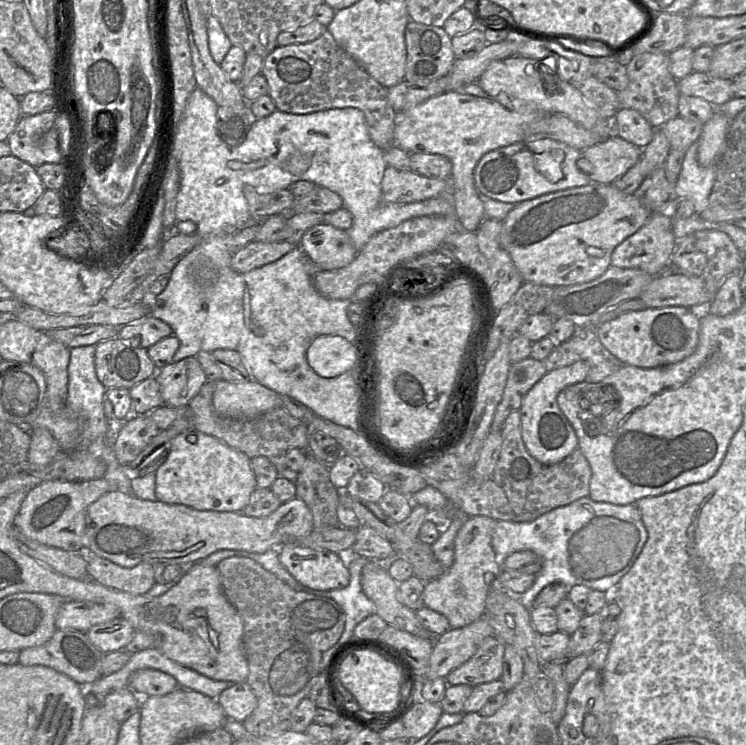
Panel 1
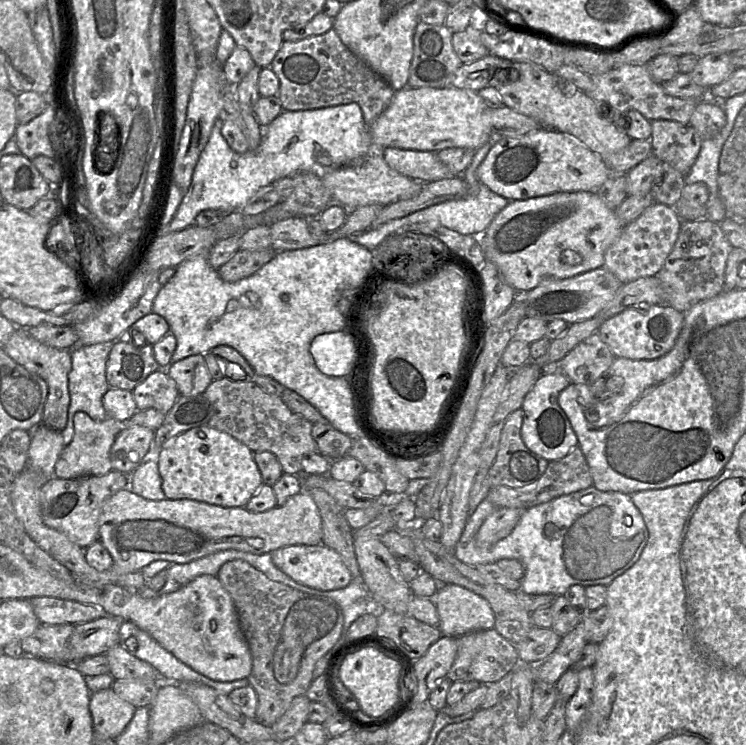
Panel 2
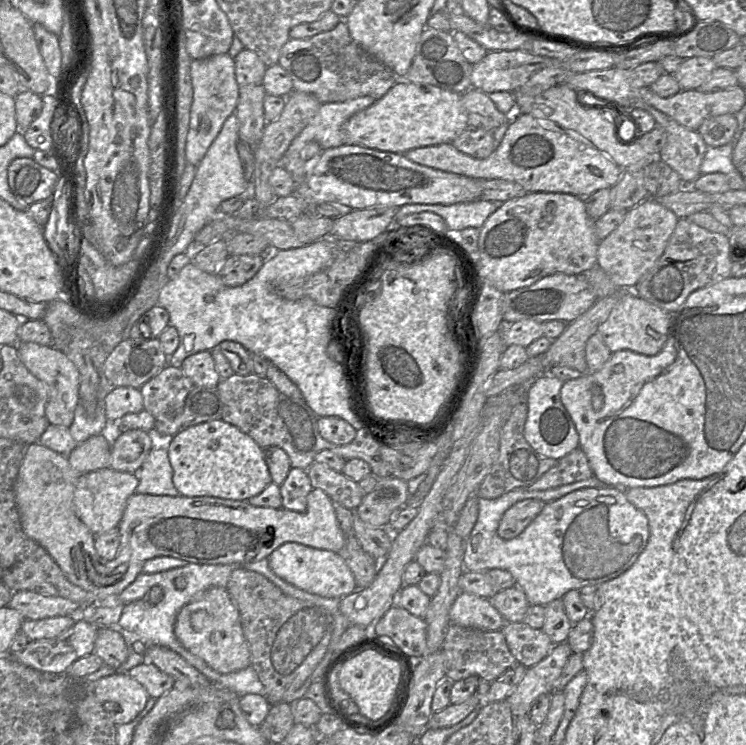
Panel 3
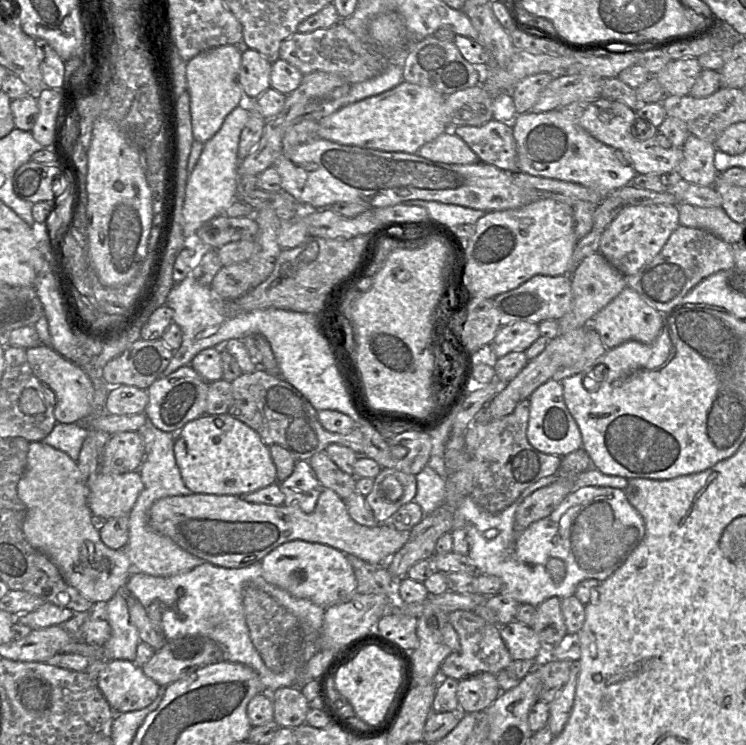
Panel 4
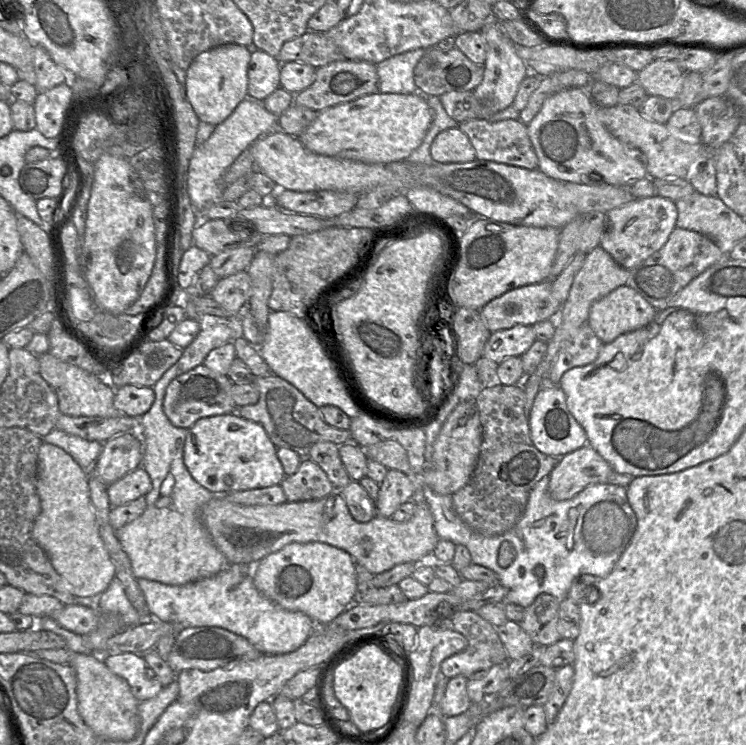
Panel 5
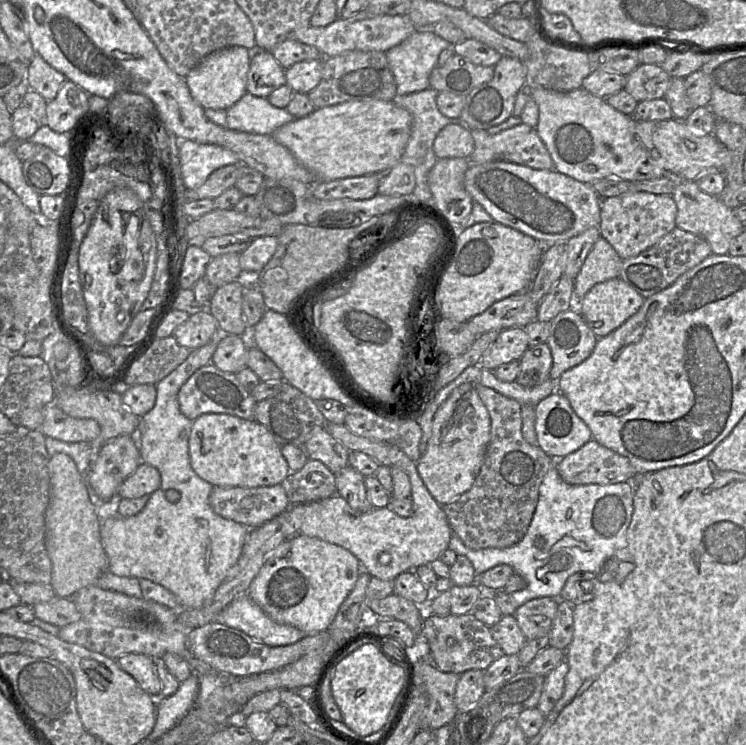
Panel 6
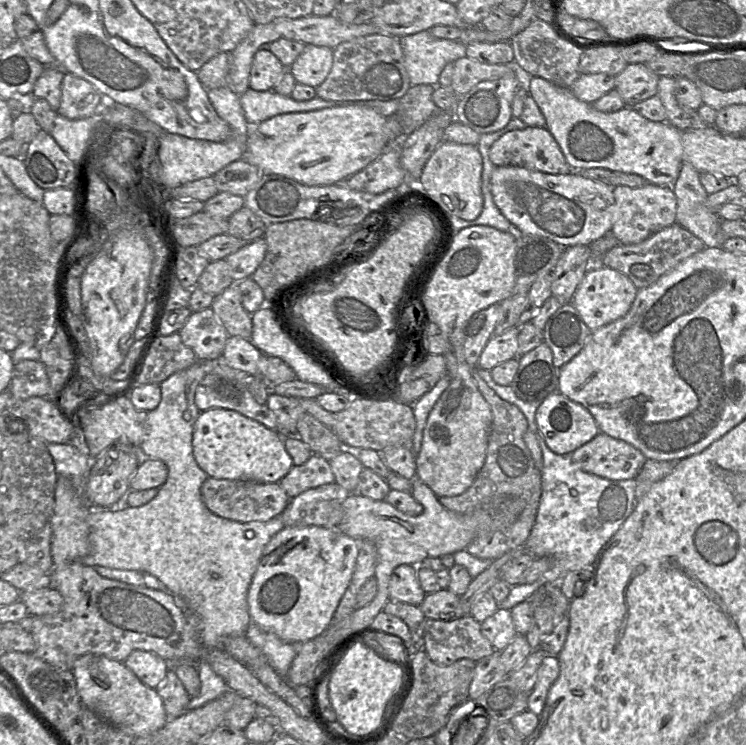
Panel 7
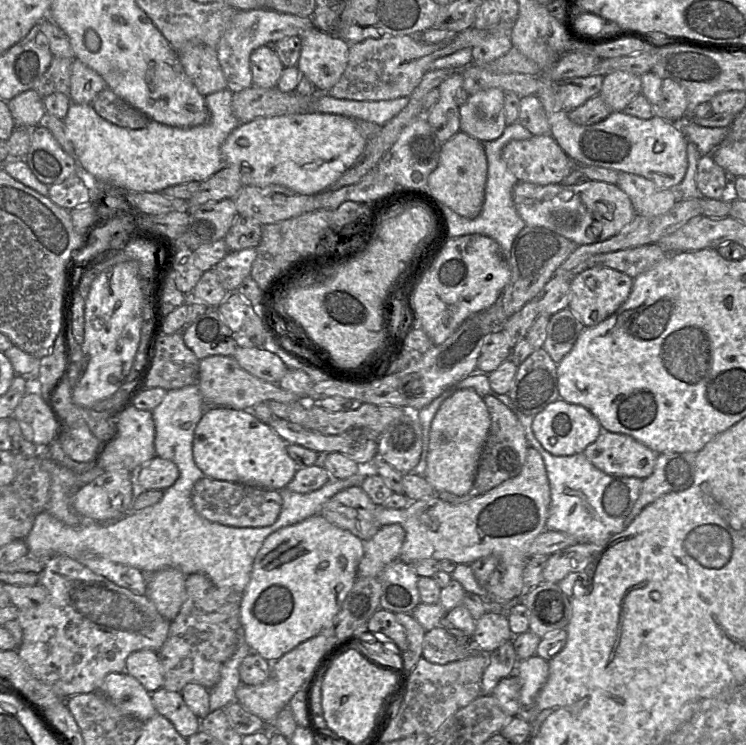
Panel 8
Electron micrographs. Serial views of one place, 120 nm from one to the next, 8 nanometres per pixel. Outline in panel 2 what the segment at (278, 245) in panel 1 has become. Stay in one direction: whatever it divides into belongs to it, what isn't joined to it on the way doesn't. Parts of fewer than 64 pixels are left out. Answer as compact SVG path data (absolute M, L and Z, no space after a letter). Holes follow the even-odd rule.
M272 248L263 250L239 249L217 269L217 272L224 281L235 282L257 272L276 253Z

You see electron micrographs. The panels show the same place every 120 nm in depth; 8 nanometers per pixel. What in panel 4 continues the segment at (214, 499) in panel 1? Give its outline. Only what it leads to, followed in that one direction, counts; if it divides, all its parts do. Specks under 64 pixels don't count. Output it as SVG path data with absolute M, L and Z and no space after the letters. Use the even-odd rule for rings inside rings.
M228 413L204 414L186 423L173 450L183 482L194 494L242 496L277 482L269 446L255 430Z

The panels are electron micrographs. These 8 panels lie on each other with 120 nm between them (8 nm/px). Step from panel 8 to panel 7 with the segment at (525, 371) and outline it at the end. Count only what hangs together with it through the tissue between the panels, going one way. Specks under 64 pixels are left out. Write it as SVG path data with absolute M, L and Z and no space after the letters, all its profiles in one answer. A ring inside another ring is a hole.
M546 343L517 358L518 370L511 383L517 397L524 402L542 403L549 394L557 392L559 369L554 366L552 350Z

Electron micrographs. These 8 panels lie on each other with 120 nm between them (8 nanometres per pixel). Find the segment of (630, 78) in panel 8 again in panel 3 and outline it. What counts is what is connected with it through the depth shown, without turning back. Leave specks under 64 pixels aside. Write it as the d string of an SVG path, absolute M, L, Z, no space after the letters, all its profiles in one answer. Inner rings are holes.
M692 57L683 59L673 74L682 90L699 89L717 66L712 58Z

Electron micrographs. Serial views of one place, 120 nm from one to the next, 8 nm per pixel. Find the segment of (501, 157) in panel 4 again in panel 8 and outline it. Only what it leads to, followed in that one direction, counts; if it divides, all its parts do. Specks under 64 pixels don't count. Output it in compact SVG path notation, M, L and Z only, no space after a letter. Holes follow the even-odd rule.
M550 133L510 141L502 150L502 158L519 181L539 185L560 184L572 171L571 159Z

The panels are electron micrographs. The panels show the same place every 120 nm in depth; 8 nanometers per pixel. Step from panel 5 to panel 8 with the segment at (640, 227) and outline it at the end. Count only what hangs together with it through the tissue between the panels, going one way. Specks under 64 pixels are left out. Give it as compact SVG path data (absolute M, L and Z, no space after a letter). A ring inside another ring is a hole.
M619 172L617 183L630 198L637 215L653 217L668 212L678 201L673 188L660 188L637 174Z

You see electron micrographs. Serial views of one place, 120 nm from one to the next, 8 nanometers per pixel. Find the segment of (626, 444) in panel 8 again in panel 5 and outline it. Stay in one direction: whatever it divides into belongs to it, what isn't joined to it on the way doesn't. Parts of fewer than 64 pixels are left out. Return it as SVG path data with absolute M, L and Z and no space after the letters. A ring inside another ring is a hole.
M585 445L559 458L549 475L549 494L557 501L568 500L589 485L607 483L612 473L609 463Z

